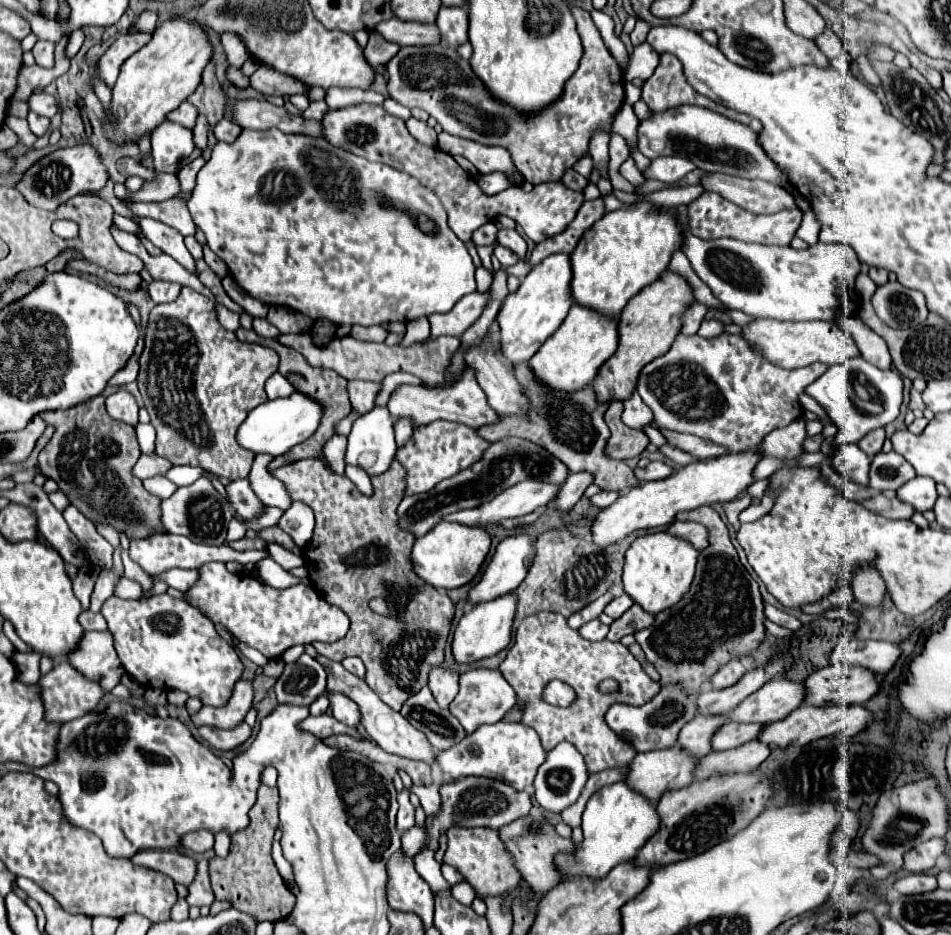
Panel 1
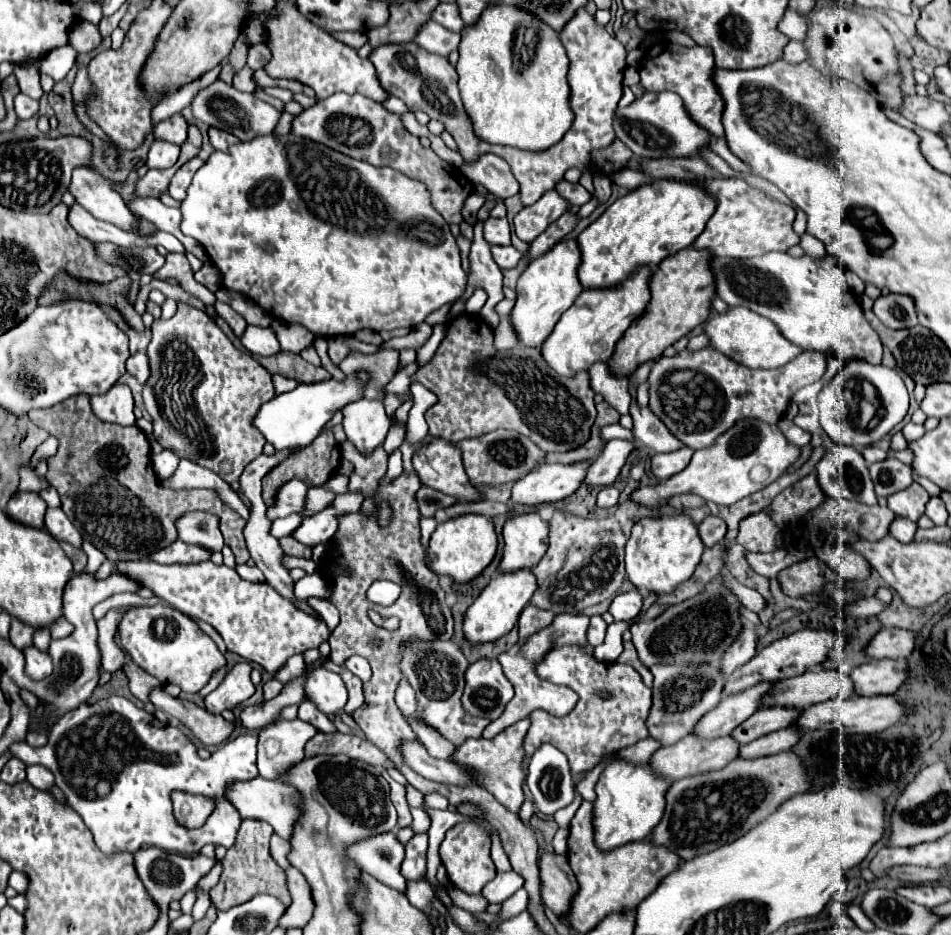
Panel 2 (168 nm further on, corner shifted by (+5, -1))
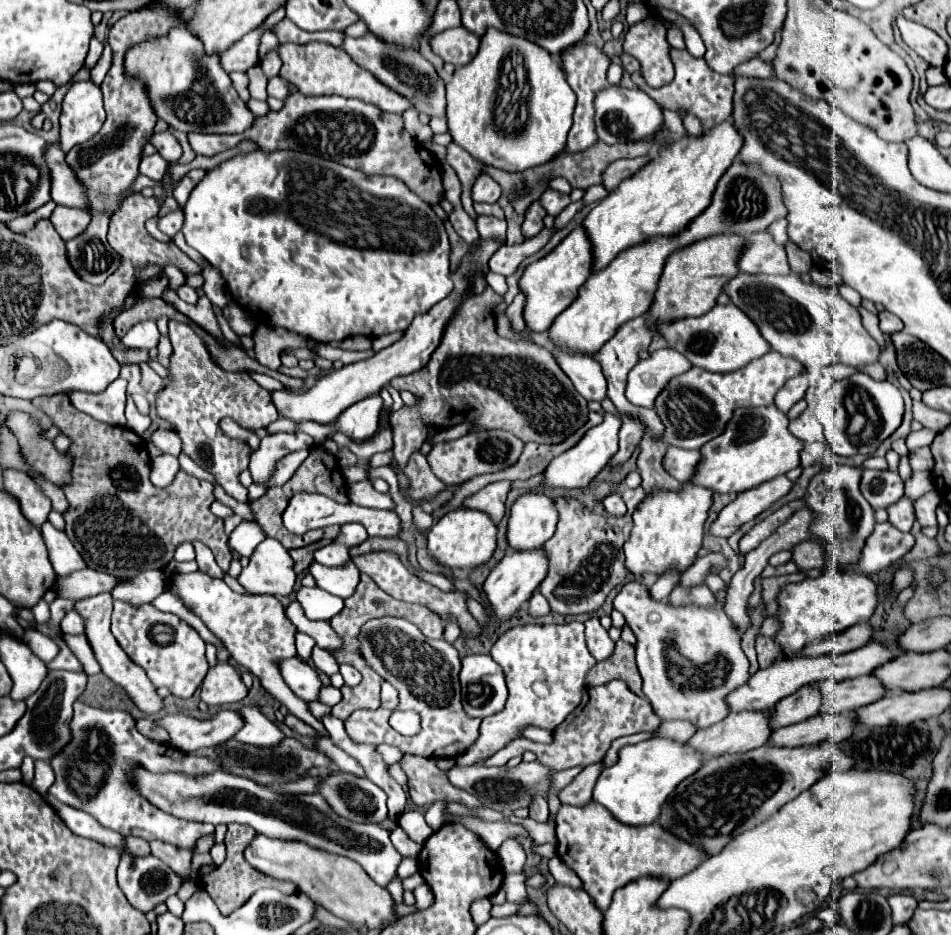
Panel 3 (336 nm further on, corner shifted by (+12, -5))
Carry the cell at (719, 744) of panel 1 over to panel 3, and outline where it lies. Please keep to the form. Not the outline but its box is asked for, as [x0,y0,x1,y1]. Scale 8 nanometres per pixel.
[772,686,820,730]

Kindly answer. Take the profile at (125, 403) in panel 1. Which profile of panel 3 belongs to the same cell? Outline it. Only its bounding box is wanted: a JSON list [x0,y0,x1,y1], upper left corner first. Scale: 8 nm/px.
[70,378,126,426]

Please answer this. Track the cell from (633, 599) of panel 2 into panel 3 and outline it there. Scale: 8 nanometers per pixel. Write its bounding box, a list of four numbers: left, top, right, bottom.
[614,582,750,730]

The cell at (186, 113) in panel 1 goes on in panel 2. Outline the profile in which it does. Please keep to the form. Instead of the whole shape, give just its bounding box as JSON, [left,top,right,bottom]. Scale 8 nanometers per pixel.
[153,114,187,144]

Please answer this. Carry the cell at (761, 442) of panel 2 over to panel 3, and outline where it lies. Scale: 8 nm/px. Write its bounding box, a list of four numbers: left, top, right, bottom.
[690,404,802,494]

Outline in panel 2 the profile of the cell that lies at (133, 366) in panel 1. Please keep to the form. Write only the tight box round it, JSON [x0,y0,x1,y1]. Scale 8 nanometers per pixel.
[127,354,149,384]

